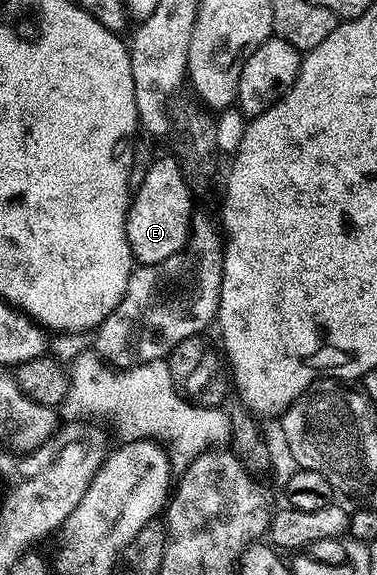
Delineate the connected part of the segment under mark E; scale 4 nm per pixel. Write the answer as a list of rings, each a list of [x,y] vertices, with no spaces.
[[[154,157],[150,171],[144,177],[143,188],[132,195],[125,231],[134,259],[142,266],[154,266],[185,249],[195,217],[195,199],[176,157]]]

